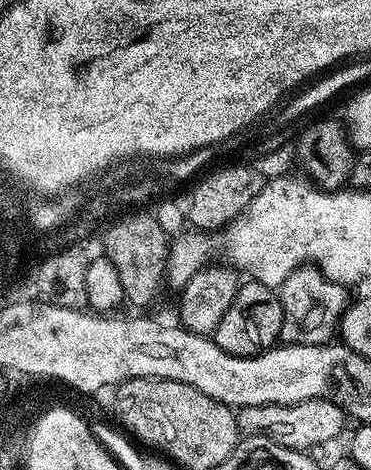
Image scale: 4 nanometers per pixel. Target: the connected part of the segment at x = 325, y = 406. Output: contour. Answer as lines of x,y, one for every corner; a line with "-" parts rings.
322,397
298,405
242,405
236,410
237,426
245,437
266,437
288,449
313,451
316,445
325,445
332,437
342,436
345,412
335,403

